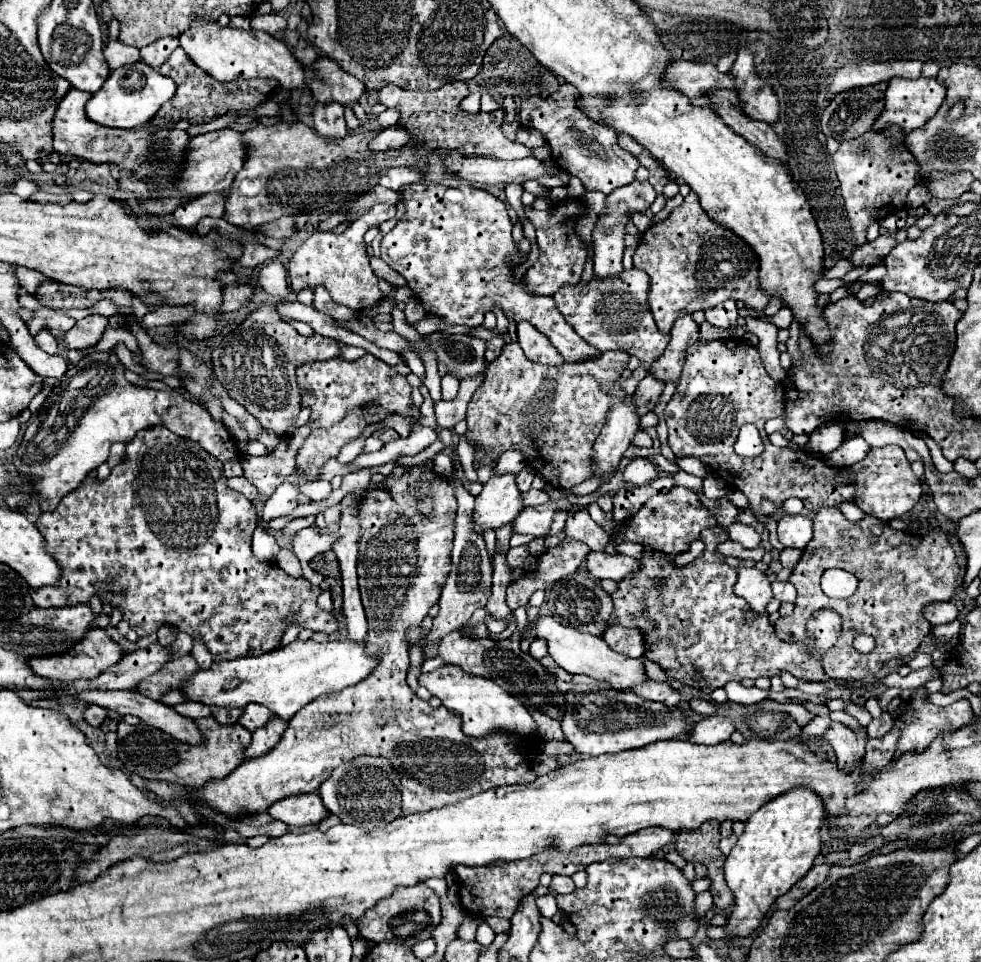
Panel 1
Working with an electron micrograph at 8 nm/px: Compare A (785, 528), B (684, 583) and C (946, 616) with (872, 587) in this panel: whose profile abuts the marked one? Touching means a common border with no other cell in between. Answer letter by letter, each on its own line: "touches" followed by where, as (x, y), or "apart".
A: touches (811, 536)
B: touches (812, 638)
C: touches (926, 605)

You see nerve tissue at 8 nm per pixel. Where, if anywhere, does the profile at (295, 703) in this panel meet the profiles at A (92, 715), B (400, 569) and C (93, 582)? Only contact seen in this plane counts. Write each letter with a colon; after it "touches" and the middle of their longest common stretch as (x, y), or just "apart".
A: apart
B: touches (350, 685)
C: touches (245, 655)

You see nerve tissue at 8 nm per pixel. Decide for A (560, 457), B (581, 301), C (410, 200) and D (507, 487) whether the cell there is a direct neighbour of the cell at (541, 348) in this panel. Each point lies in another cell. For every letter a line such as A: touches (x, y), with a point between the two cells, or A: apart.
A: touches (533, 360)
B: apart
C: touches (545, 335)
D: apart

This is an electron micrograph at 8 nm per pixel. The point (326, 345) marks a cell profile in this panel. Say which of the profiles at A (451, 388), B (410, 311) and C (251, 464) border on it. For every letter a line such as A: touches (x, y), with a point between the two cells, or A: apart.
A: apart
B: apart
C: touches (291, 434)

